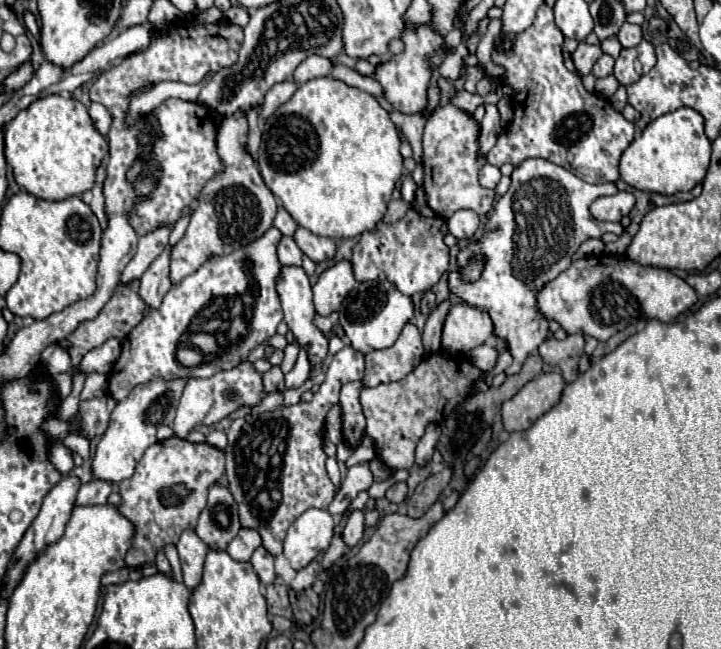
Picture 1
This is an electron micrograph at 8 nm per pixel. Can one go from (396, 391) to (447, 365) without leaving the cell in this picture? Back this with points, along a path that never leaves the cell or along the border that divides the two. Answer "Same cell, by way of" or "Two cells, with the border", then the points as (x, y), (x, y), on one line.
Same cell, by way of (423, 385), (429, 370)

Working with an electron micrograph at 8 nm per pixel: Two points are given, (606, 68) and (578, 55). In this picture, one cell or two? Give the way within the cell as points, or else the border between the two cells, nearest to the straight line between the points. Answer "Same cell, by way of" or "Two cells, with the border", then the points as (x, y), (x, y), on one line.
Two cells, with the border (592, 73), (592, 69), (595, 65), (595, 62), (597, 62), (597, 60), (604, 54)

